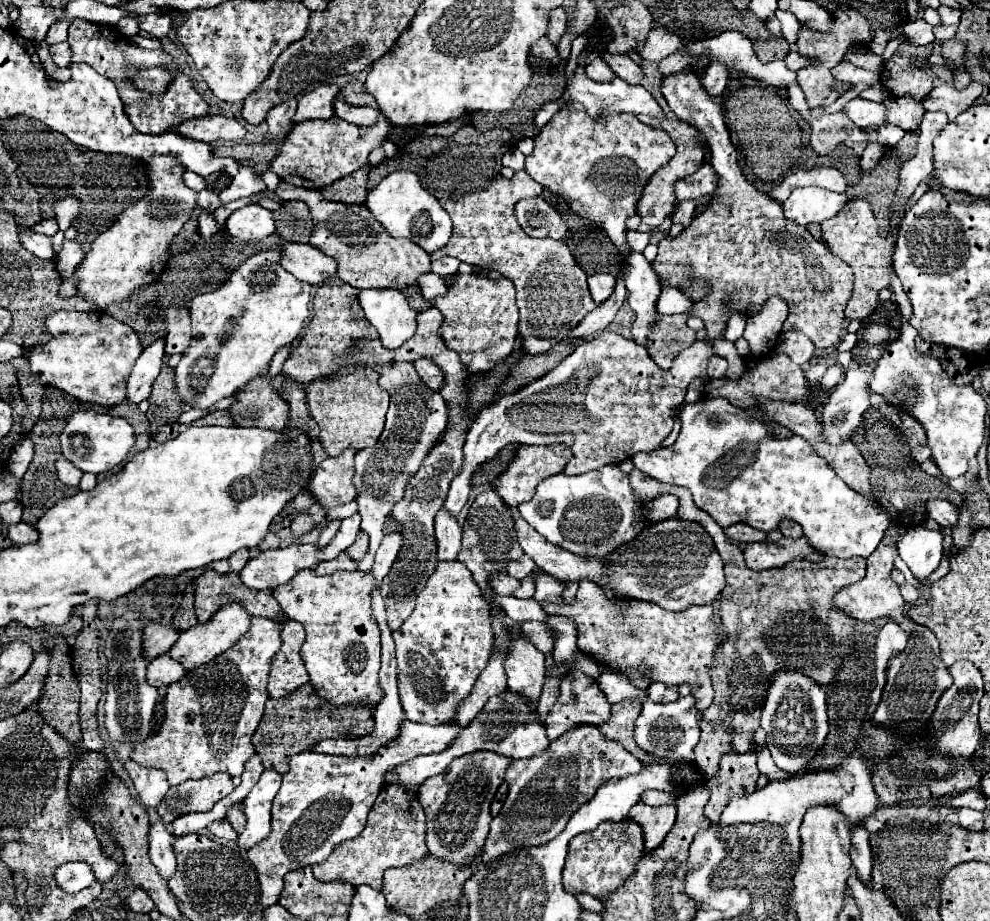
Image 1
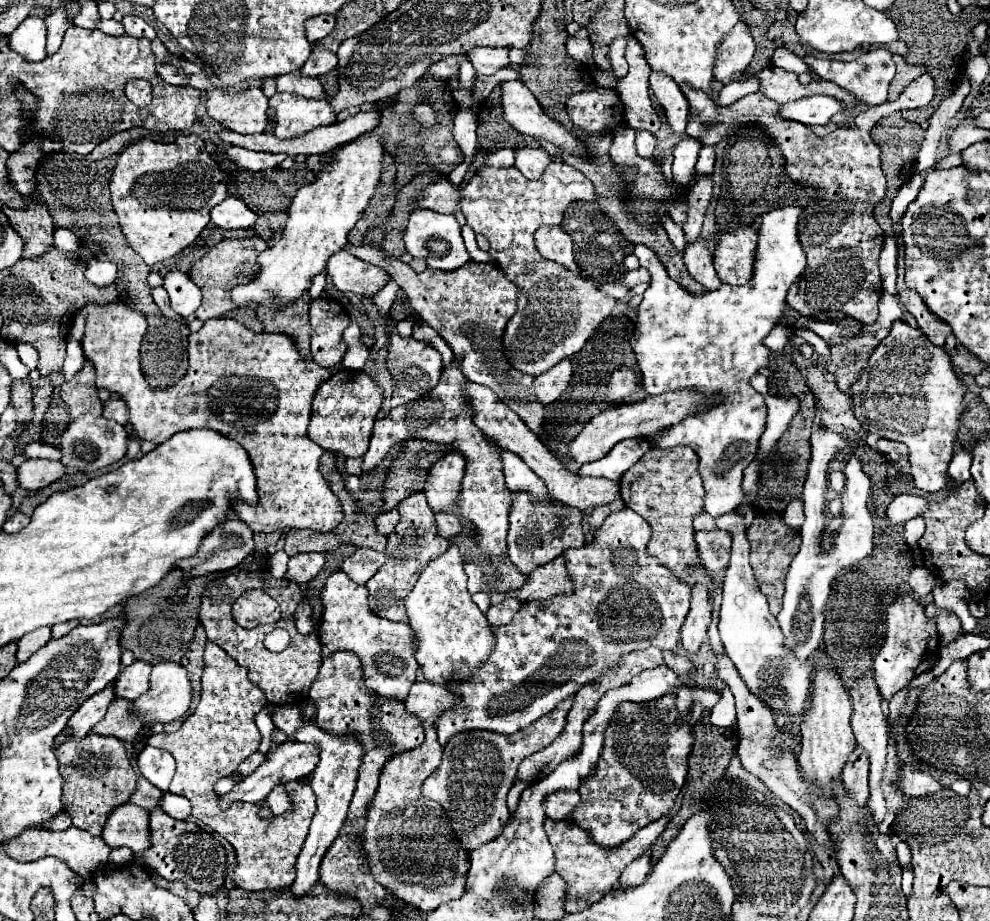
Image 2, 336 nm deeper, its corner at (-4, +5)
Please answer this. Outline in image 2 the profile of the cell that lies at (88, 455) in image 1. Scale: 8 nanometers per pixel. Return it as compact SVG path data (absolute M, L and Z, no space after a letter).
M81 415L79 419L73 419L67 431L61 435L61 451L63 451L61 463L67 467L67 471L71 469L71 471L91 473L91 471L97 471L121 461L123 455L127 453L127 441L129 441L129 435L125 427L115 423L113 419Z

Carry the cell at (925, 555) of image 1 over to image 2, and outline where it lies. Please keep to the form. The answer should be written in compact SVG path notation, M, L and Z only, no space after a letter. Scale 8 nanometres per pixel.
M957 447L949 465L949 477L955 479L955 483L965 483L967 479L971 479L969 469L971 469L971 453Z

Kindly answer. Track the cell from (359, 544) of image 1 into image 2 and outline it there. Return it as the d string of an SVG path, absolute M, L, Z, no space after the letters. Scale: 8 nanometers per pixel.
M391 509L391 511L387 511L387 513L377 515L377 519L375 519L375 529L377 529L381 535L387 537L387 535L393 531L393 527L395 527L397 521L399 521L399 513L397 513L397 509Z

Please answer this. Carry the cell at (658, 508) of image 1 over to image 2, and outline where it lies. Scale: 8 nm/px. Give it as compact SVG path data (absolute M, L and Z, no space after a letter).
M625 507L621 509L619 513L611 513L603 525L595 531L593 535L593 541L579 547L579 549L567 549L563 551L563 557L565 557L565 565L567 565L567 571L575 583L575 591L573 595L565 595L565 597L553 597L553 599L547 599L547 601L527 601L519 613L513 617L513 621L509 625L501 625L501 627L495 627L495 649L491 653L491 657L483 663L481 669L477 669L469 679L467 683L459 685L453 693L461 697L461 703L451 707L445 715L439 717L437 721L437 733L439 733L439 745L445 747L447 739L451 739L451 735L457 735L459 731L473 731L473 729L481 729L481 731L495 731L499 735L513 735L515 731L521 731L523 727L529 727L531 723L535 723L539 717L543 717L545 713L549 713L553 707L557 707L557 703L561 703L565 697L569 695L575 695L583 685L599 679L599 677L605 677L613 667L615 663L619 663L619 659L623 659L623 655L631 653L631 651L641 651L641 649L647 649L647 647L659 647L659 649L665 649L665 651L675 651L675 647L679 645L679 629L685 621L685 615L689 613L689 599L691 599L691 593L689 593L689 587L685 583L681 583L669 569L665 569L657 559L649 557L645 547L651 539L651 525L639 515L635 513L633 509Z

